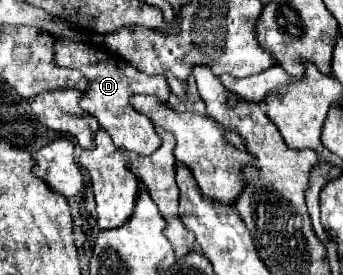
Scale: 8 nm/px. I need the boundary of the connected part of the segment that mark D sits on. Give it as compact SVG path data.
M56 39L54 51L56 51L54 63L58 63L60 67L78 69L86 77L88 87L84 91L84 97L80 99L80 107L86 113L90 113L92 117L96 117L100 127L104 127L110 133L116 147L132 151L136 155L152 155L152 151L156 151L160 147L160 137L156 135L152 121L146 115L138 113L128 103L128 97L140 95L140 93L148 93L154 97L168 97L170 87L168 87L168 81L164 75L156 75L156 77L144 75L144 73L136 71L134 67L128 67L122 59L108 55L106 51L100 51L92 45L68 41L68 39Z

